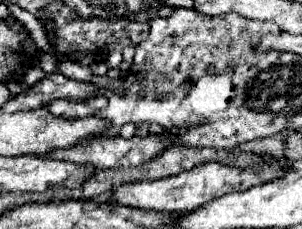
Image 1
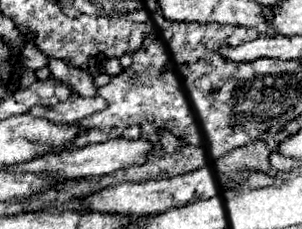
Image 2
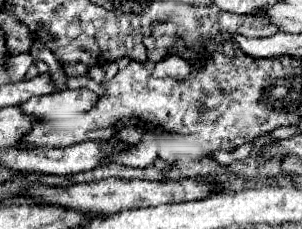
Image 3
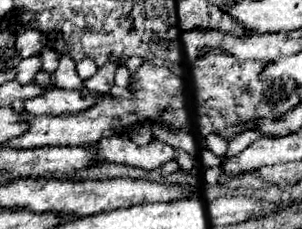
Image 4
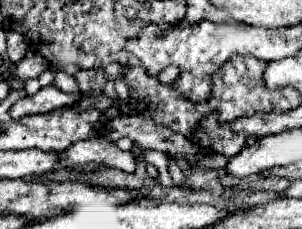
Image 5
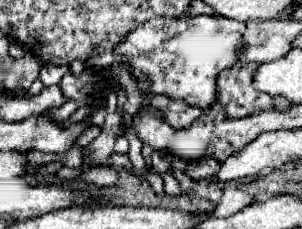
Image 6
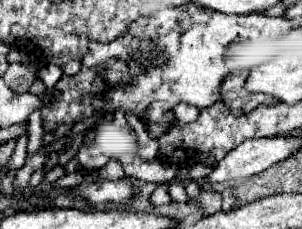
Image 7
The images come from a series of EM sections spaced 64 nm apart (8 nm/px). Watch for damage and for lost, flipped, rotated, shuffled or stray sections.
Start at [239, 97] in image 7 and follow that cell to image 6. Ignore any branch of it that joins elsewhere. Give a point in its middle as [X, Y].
[236, 92]

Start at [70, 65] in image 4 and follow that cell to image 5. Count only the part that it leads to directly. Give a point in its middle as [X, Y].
[67, 84]

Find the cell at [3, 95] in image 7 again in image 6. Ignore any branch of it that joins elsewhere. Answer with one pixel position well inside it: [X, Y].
[12, 110]

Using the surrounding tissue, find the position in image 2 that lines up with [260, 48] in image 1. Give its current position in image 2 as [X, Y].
[239, 54]

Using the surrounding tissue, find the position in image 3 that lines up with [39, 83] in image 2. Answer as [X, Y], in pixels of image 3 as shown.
[42, 76]

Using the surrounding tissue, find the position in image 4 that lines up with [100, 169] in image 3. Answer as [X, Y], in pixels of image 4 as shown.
[114, 167]

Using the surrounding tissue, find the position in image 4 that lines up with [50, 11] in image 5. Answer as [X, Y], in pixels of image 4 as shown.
[64, 9]

